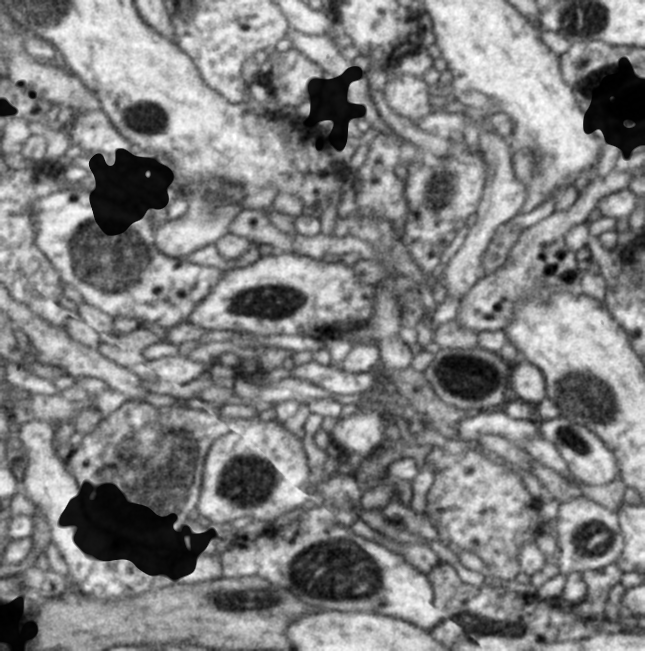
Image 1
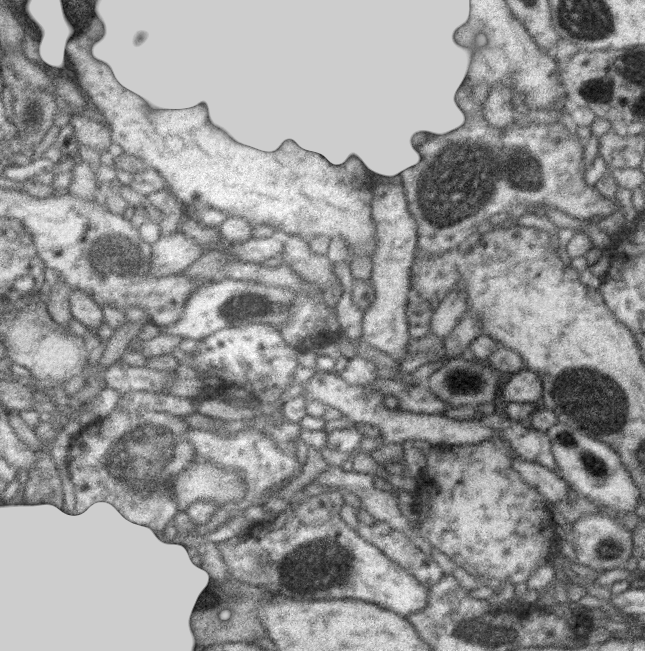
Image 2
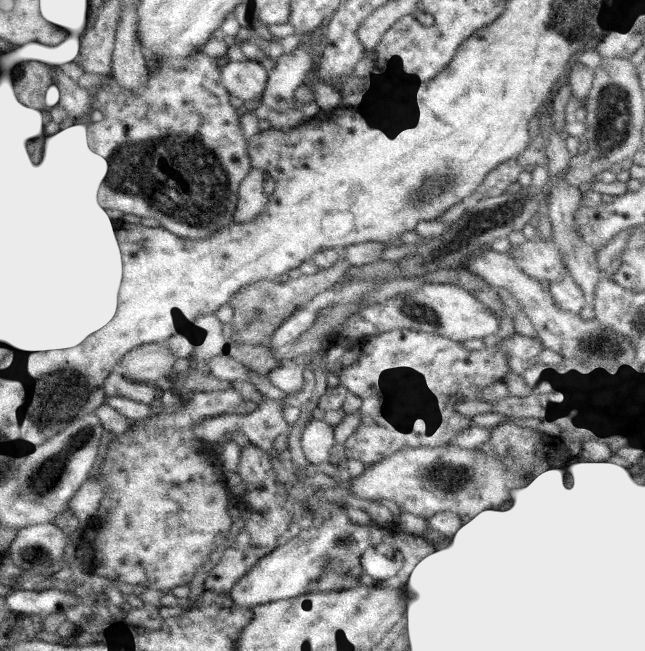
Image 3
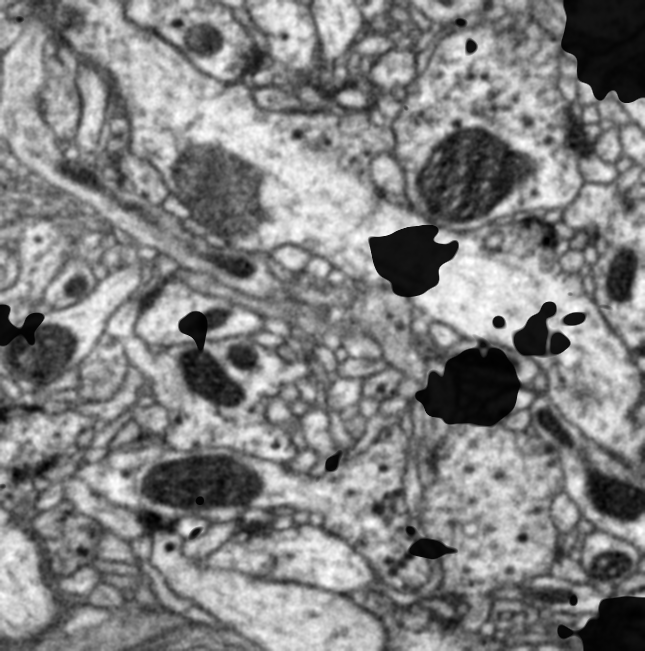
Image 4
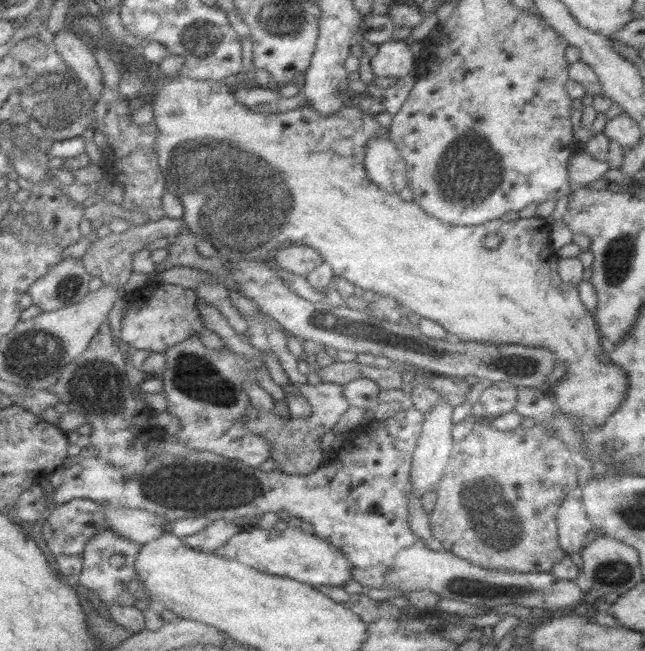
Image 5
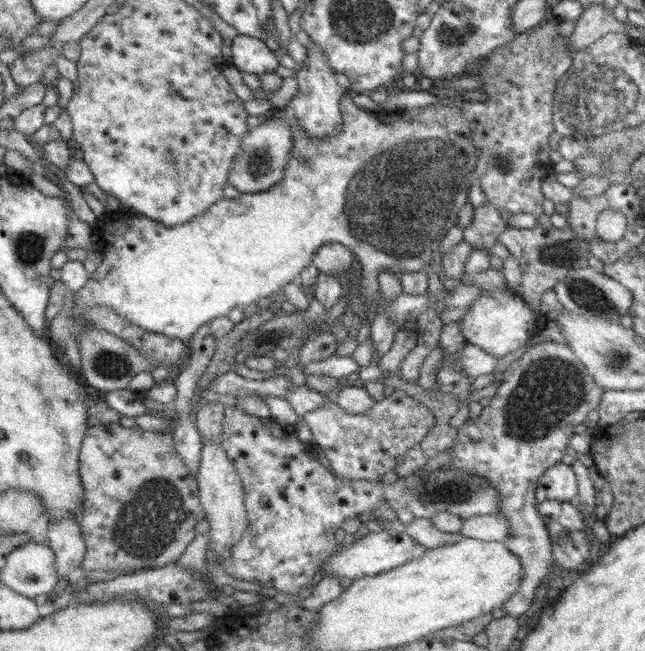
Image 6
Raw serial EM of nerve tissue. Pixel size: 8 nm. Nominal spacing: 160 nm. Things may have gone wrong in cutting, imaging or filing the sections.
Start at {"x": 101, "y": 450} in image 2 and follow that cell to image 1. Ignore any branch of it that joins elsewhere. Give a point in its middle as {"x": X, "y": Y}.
{"x": 141, "y": 471}

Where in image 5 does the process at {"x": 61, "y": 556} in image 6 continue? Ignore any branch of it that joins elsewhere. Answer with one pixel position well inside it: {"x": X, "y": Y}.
{"x": 572, "y": 524}

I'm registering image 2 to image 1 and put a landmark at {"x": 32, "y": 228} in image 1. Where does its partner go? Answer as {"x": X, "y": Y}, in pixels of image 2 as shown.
{"x": 39, "y": 233}

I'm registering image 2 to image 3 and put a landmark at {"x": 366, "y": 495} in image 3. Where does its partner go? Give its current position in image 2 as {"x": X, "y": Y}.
{"x": 278, "y": 495}

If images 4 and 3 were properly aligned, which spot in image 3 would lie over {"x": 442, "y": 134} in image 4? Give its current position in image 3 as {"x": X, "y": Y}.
{"x": 202, "y": 134}

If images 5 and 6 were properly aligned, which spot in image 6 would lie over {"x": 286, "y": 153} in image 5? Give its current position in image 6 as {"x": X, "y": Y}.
{"x": 358, "y": 153}

